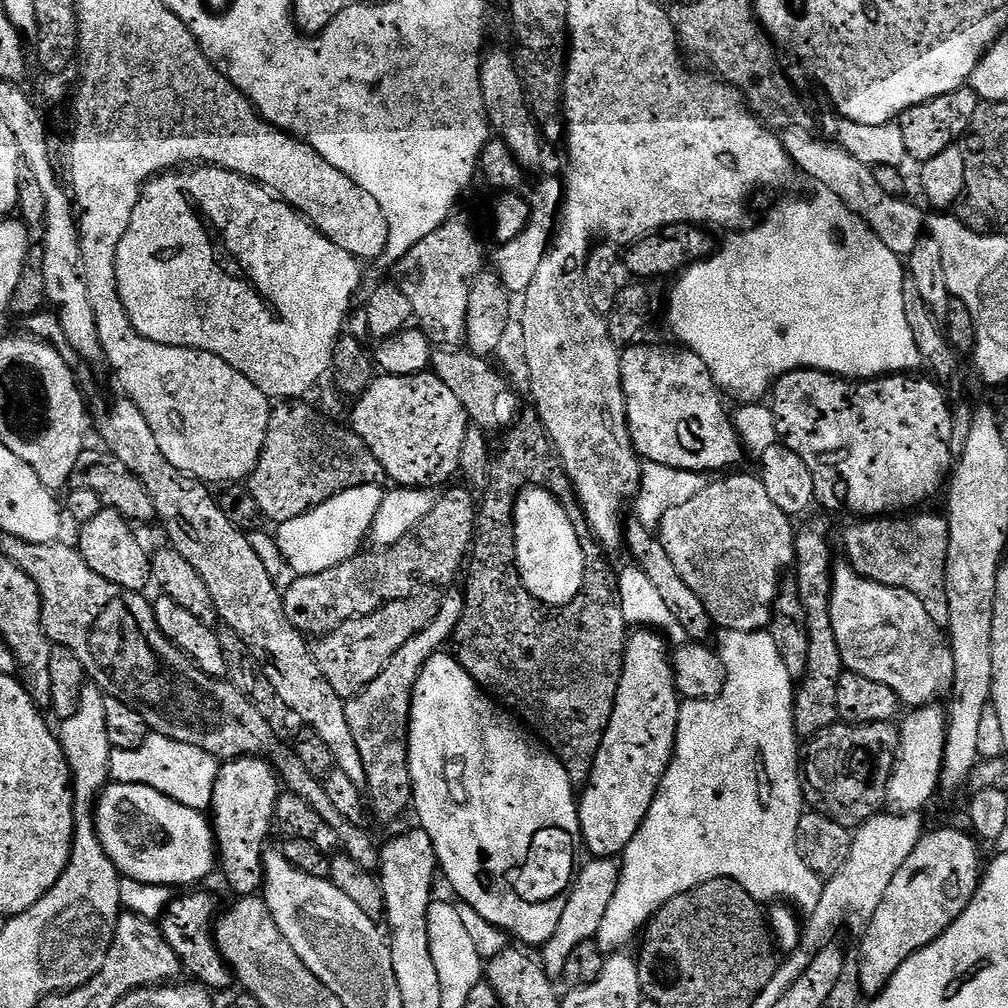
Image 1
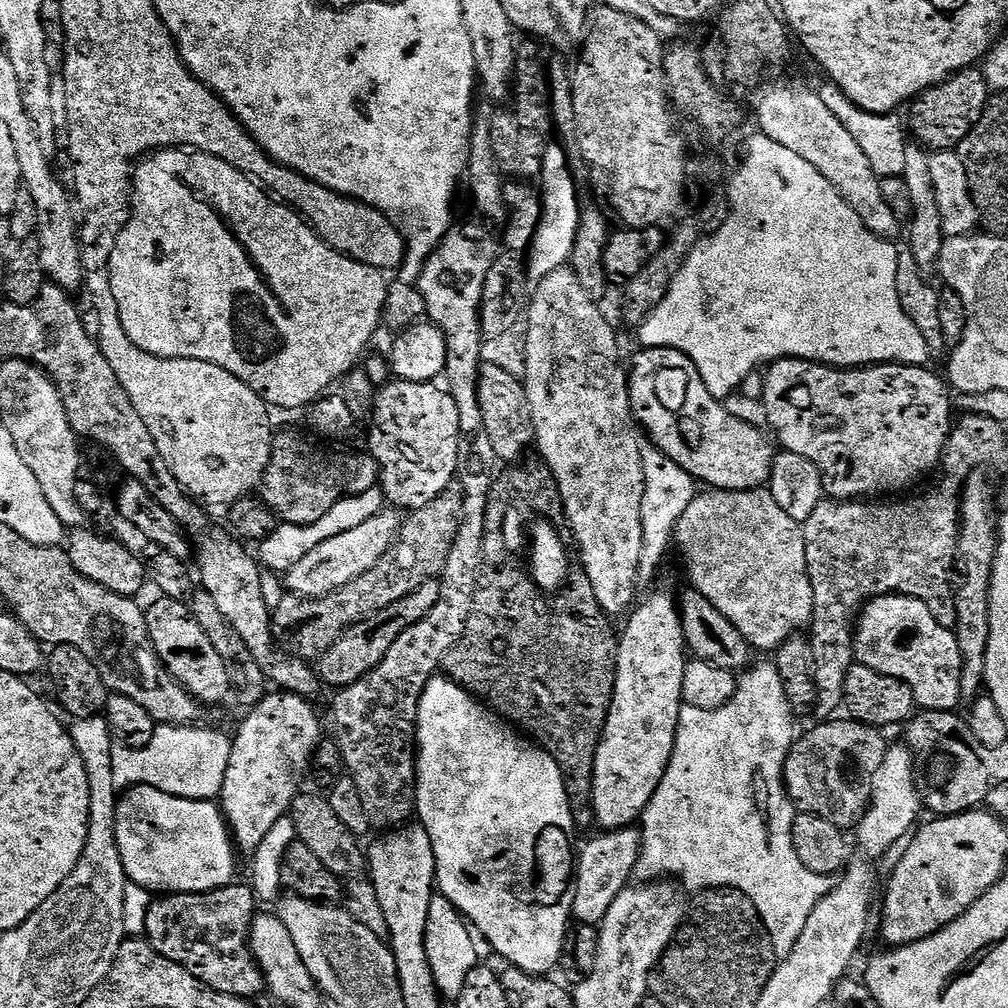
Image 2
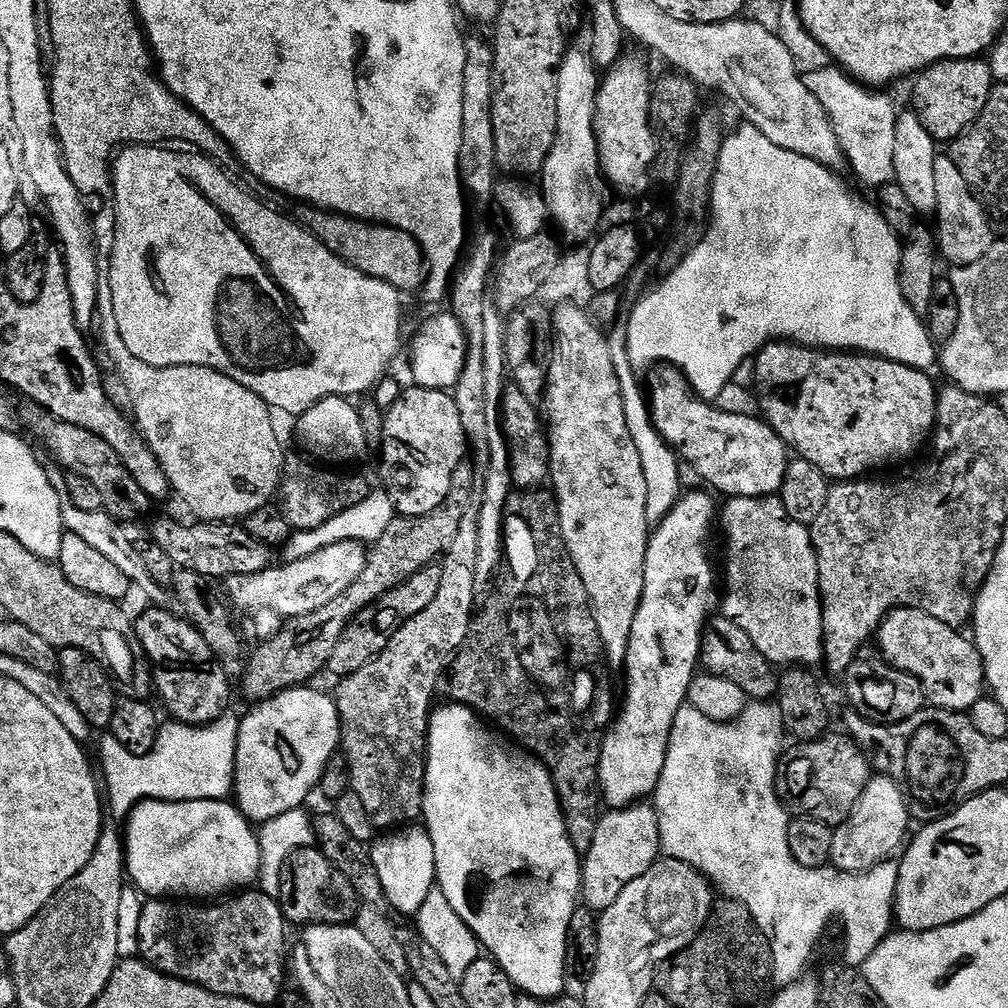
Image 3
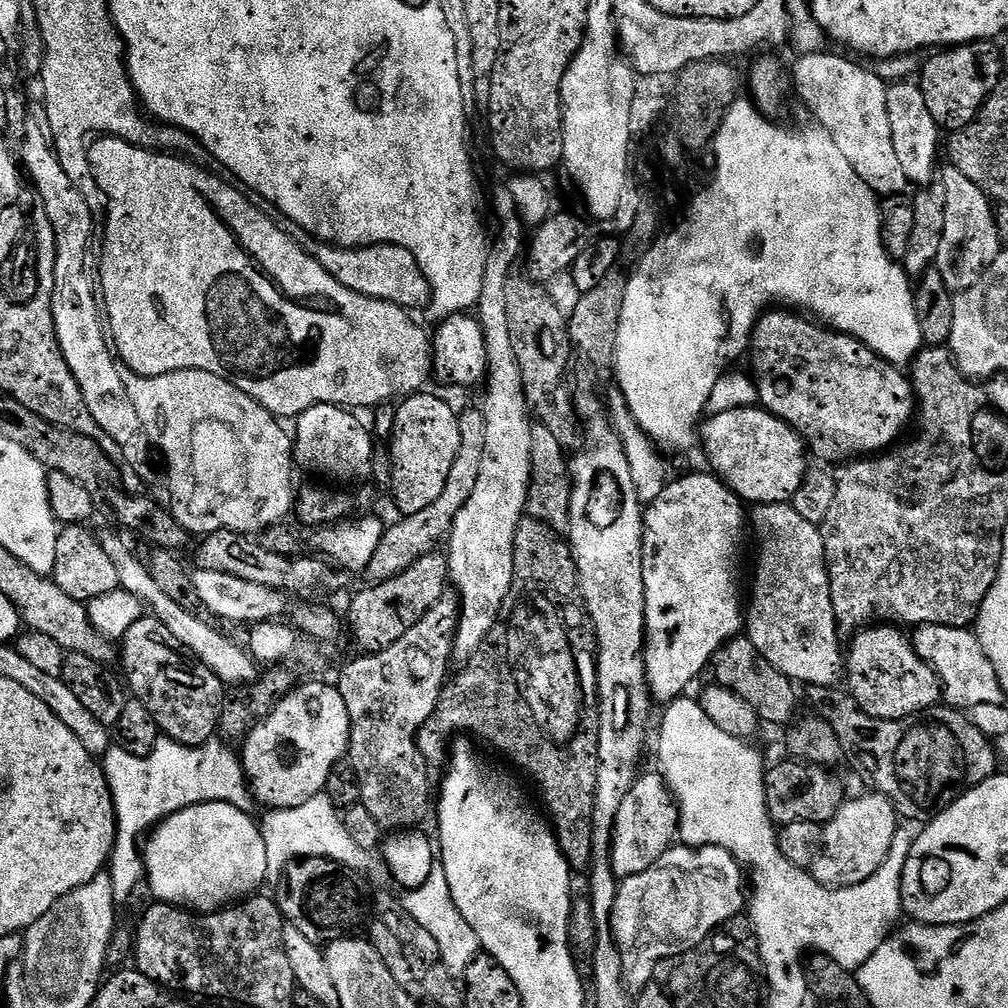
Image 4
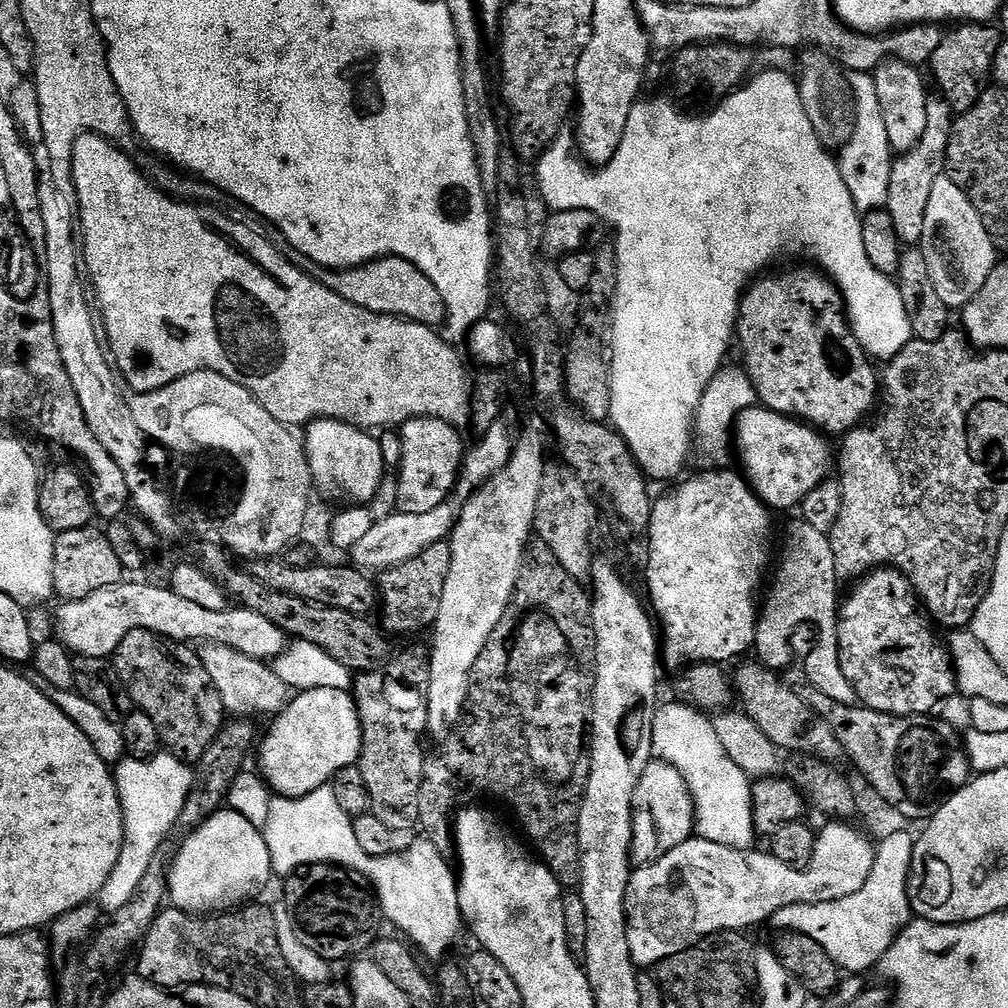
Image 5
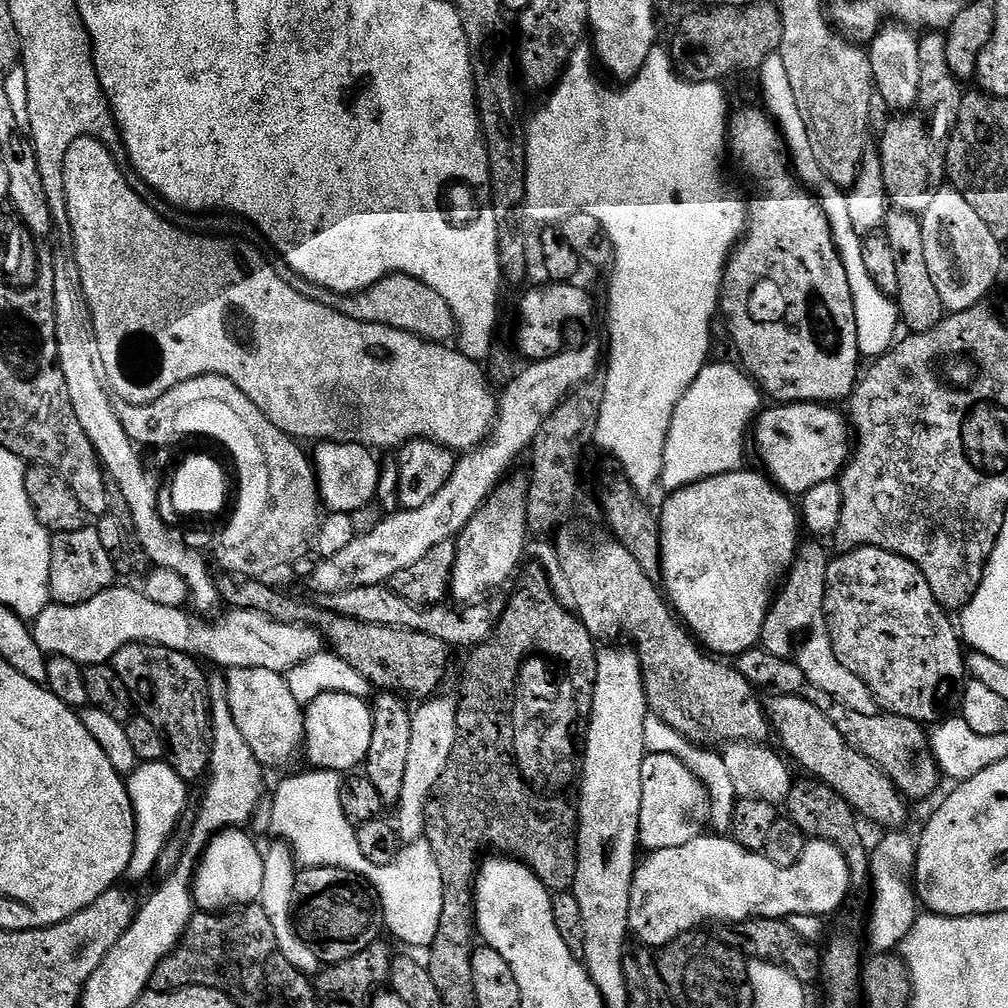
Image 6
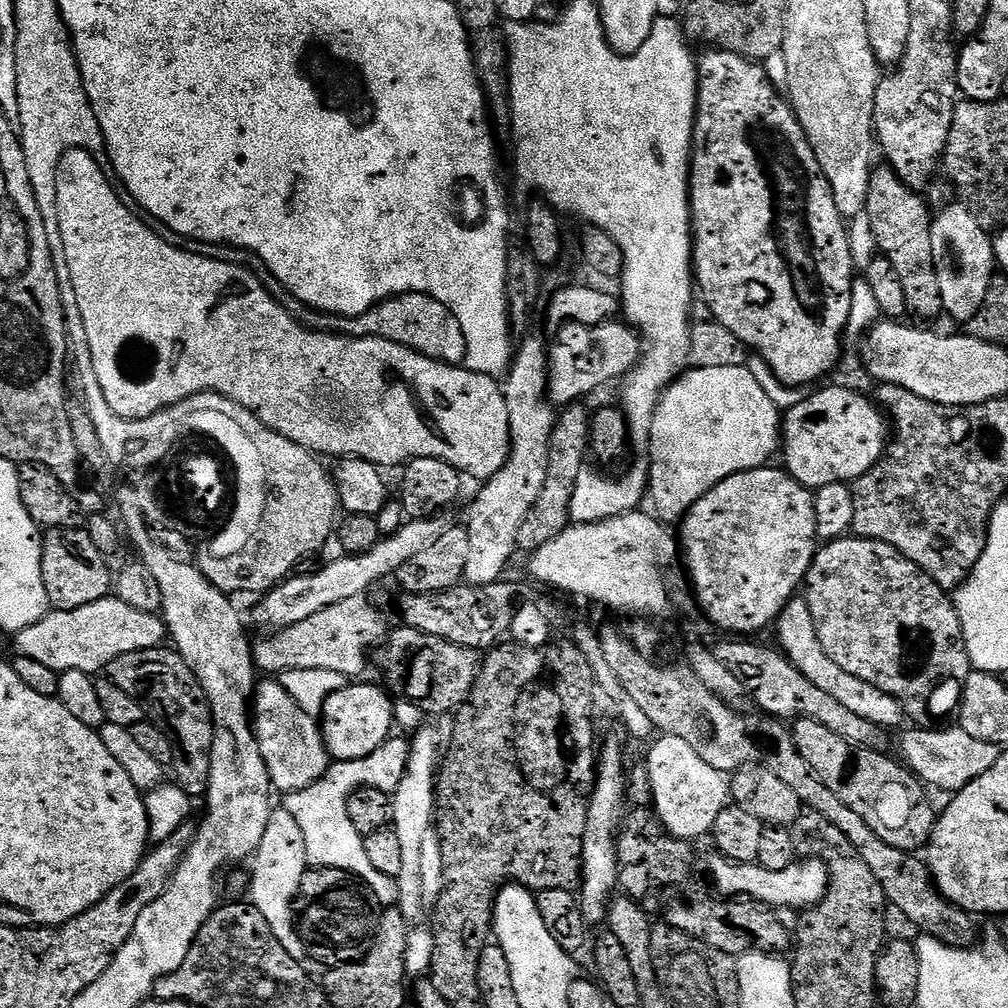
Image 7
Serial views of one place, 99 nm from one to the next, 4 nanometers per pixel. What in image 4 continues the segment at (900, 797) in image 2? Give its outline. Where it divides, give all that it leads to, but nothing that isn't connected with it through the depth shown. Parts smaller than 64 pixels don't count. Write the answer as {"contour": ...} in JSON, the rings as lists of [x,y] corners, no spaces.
{"contour":[[[867,794],[857,800],[845,799],[838,814],[824,825],[822,855],[816,859],[810,871],[819,884],[826,888],[845,888],[866,882],[890,854],[894,834],[898,827],[896,807],[884,796]]]}

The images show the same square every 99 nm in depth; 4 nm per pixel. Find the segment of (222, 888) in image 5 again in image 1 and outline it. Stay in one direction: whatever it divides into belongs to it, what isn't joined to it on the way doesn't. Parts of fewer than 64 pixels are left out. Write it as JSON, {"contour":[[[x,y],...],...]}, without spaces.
{"contour":[[[109,783],[96,804],[96,829],[102,842],[102,850],[106,850],[110,862],[114,862],[116,871],[121,877],[137,880],[139,884],[196,886],[199,885],[196,884],[199,880],[204,880],[211,874],[212,868],[214,872],[218,864],[214,829],[209,817],[204,812],[196,812],[190,806],[174,802],[166,794],[145,784]]]}

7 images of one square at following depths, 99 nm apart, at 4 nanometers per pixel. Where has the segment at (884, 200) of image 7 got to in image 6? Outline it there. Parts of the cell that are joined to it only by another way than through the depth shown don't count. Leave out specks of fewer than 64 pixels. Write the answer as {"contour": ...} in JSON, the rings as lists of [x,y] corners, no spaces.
{"contour":[[[892,210],[884,220],[882,229],[894,250],[895,265],[898,268],[898,292],[894,299],[900,310],[903,327],[908,327],[909,333],[934,330],[934,326],[938,326],[938,322],[942,322],[946,315],[942,297],[938,295],[938,289],[930,278],[930,270],[926,267],[925,243],[920,222],[921,217]]]}

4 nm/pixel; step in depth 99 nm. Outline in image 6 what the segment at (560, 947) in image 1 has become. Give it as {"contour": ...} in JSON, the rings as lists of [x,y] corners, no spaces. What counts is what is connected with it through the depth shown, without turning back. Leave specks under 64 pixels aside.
{"contour":[[[670,754],[645,755],[642,762],[641,849],[648,848],[649,853],[654,853],[694,842],[694,838],[705,835],[711,814],[712,803],[704,784],[682,761]]]}

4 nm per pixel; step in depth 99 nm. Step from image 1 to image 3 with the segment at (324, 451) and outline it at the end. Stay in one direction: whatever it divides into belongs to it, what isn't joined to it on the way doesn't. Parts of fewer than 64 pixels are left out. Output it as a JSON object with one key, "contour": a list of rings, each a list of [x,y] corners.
{"contour":[[[289,455],[284,462],[284,473],[280,475],[278,507],[283,512],[286,522],[297,532],[314,530],[330,518],[342,514],[350,506],[358,506],[368,497],[370,485],[360,476],[339,476],[339,471],[328,466],[321,466],[303,455]]]}

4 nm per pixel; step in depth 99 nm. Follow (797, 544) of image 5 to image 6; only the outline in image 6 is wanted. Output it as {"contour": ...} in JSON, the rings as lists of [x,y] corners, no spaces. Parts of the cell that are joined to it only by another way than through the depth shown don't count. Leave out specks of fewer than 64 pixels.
{"contour":[[[812,542],[816,544],[801,543],[797,553],[796,561],[792,564],[786,579],[783,581],[782,587],[775,593],[772,601],[772,607],[768,609],[768,617],[764,623],[764,629],[760,635],[760,644],[764,651],[774,654],[783,660],[789,659],[793,655],[792,647],[796,644],[796,635],[799,632],[805,632],[808,637],[804,640],[804,660],[807,665],[804,668],[806,678],[814,686],[818,686],[818,690],[822,690],[826,694],[830,694],[839,704],[845,704],[850,710],[855,710],[858,714],[874,714],[881,715],[882,709],[880,703],[874,698],[874,694],[870,690],[870,686],[866,686],[866,682],[862,682],[854,674],[850,674],[850,670],[846,670],[846,666],[842,666],[842,662],[838,662],[838,658],[834,654],[834,646],[830,642],[830,634],[826,626],[826,618],[824,617],[824,599],[826,598],[826,574],[828,573],[828,562],[830,553],[823,548],[823,543]]]}

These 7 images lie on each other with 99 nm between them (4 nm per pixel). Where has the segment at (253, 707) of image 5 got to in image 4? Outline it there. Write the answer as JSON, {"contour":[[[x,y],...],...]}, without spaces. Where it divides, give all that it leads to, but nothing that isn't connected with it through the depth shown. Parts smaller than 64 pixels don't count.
{"contour":[[[101,531],[99,538],[102,550],[106,550],[107,556],[110,557],[110,562],[114,562],[114,570],[118,570],[120,588],[130,593],[131,596],[137,596],[141,602],[147,605],[156,619],[163,622],[166,630],[170,630],[170,634],[174,634],[174,638],[178,638],[178,642],[182,642],[182,646],[188,649],[196,659],[201,660],[206,666],[210,666],[210,670],[214,670],[216,677],[225,686],[232,686],[232,684],[247,686],[256,683],[258,679],[258,671],[256,672],[256,668],[258,669],[257,661],[253,660],[243,647],[240,649],[230,637],[223,636],[216,628],[211,628],[204,616],[195,616],[193,612],[187,612],[185,608],[178,606],[178,602],[174,602],[174,598],[168,597],[154,583],[151,567],[145,561],[143,564],[128,549],[127,542],[123,540],[125,537],[115,531],[112,532]]]}

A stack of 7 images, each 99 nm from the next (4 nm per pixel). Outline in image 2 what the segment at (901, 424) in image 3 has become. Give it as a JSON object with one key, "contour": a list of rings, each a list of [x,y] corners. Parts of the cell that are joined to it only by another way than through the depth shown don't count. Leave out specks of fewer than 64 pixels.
{"contour":[[[776,360],[773,364],[767,365],[766,371],[763,373],[764,376],[764,393],[762,393],[762,399],[766,406],[766,418],[768,419],[768,428],[770,429],[771,435],[778,441],[780,439],[779,447],[785,452],[793,452],[794,454],[802,454],[802,458],[810,458],[810,462],[814,462],[814,466],[818,466],[818,470],[822,474],[822,482],[824,483],[824,491],[831,499],[834,500],[858,500],[861,498],[876,498],[879,492],[896,492],[892,494],[900,494],[903,488],[911,486],[915,480],[920,480],[932,467],[941,463],[944,455],[944,447],[948,441],[949,434],[952,433],[952,425],[954,423],[954,396],[950,391],[949,385],[946,383],[943,375],[935,376],[931,372],[931,367],[928,366],[917,366],[914,364],[869,364],[867,366],[857,366],[855,368],[838,368],[831,364],[817,364],[815,360]]]}

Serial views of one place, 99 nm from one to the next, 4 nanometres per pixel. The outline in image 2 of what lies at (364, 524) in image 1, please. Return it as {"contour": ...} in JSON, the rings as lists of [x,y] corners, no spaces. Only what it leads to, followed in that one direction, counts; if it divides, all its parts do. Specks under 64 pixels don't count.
{"contour":[[[374,487],[366,490],[366,494],[345,496],[343,500],[334,505],[330,514],[326,514],[326,518],[318,518],[318,522],[313,524],[281,523],[274,530],[274,534],[270,534],[266,539],[259,541],[259,563],[267,571],[269,568],[272,572],[286,574],[298,562],[302,562],[302,558],[306,558],[306,554],[310,554],[310,550],[314,550],[314,546],[326,542],[326,538],[334,538],[334,534],[346,534],[346,530],[354,530],[354,526],[362,526],[362,522],[374,518],[379,512],[385,511],[385,508],[386,501],[383,491],[379,487]]]}

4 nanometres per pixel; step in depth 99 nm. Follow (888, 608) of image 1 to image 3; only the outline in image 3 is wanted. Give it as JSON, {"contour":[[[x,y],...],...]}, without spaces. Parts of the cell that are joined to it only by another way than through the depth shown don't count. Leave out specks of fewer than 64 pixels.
{"contour":[[[894,608],[880,624],[876,633],[875,643],[880,643],[879,655],[890,666],[918,678],[927,686],[926,700],[931,707],[950,710],[951,712],[967,713],[974,702],[985,699],[986,681],[984,678],[984,659],[971,639],[964,637],[963,631],[946,626],[946,622],[938,622],[938,618],[930,618],[917,608]]]}

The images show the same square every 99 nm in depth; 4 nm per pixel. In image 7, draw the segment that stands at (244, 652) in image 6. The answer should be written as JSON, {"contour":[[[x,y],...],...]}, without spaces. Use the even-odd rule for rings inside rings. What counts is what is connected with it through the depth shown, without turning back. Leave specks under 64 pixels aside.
{"contour":[[[109,594],[98,602],[90,602],[90,606],[78,606],[78,610],[65,612],[50,610],[41,620],[34,622],[34,626],[26,626],[21,632],[15,633],[14,640],[17,648],[15,651],[19,655],[42,666],[50,666],[50,670],[55,672],[82,670],[100,674],[107,669],[110,662],[114,662],[114,658],[122,658],[122,654],[161,647],[166,640],[166,629],[163,619],[157,613],[134,610],[114,594]],[[367,595],[346,598],[310,618],[306,622],[298,622],[289,628],[273,631],[265,640],[256,640],[252,645],[252,663],[264,674],[279,674],[294,670],[326,670],[345,678],[360,678],[364,667],[369,667],[370,653],[377,646],[383,644],[385,636],[390,631],[390,623],[384,617],[384,612],[376,604],[368,601]]]}

